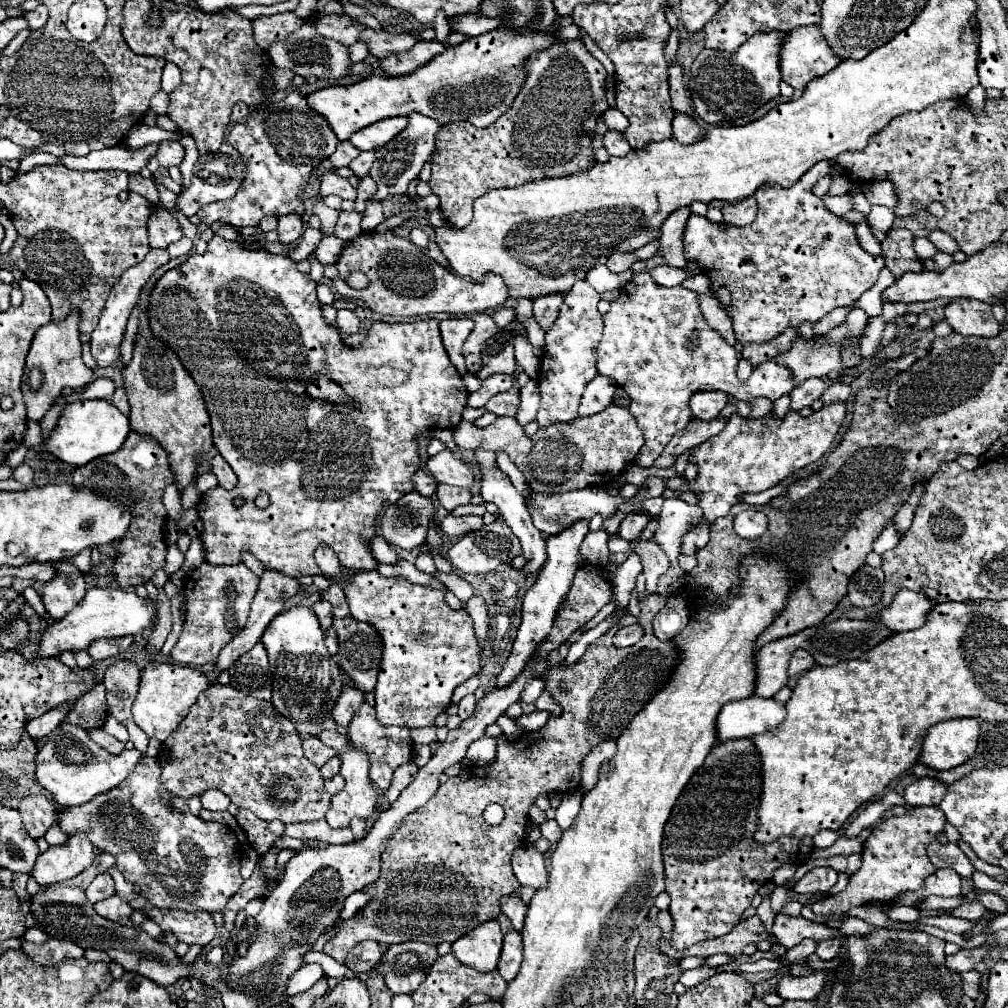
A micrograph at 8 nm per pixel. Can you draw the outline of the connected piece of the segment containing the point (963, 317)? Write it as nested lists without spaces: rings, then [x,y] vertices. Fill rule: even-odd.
[[[953,299],[945,305],[947,323],[961,335],[993,337],[999,333],[999,323],[993,317],[991,305],[971,299]]]

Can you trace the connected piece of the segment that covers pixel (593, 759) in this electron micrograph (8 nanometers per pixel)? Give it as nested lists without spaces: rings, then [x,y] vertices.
[[[603,741],[597,747],[593,747],[581,761],[581,789],[583,793],[591,791],[597,783],[597,773],[605,761],[609,761],[615,755],[615,741]]]

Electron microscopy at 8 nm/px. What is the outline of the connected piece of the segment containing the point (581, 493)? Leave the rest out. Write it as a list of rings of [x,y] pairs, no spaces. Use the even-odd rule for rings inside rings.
[[[587,487],[587,489],[579,489],[579,491],[571,491],[571,493],[561,493],[561,495],[531,493],[527,497],[527,507],[531,511],[533,525],[543,535],[555,535],[555,533],[561,533],[563,529],[571,527],[575,521],[591,519],[595,515],[601,515],[603,519],[613,517],[619,511],[619,505],[623,505],[627,501],[633,501],[633,499],[625,499],[625,497],[621,497],[621,493],[611,495],[605,487]]]

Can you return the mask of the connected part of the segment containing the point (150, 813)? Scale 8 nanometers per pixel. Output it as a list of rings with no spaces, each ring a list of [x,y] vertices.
[[[145,755],[145,757],[137,763],[135,771],[127,777],[127,781],[123,781],[123,785],[117,785],[115,789],[111,789],[111,791],[107,791],[107,793],[103,793],[103,795],[99,795],[99,797],[93,797],[93,801],[83,803],[83,805],[79,805],[79,807],[67,807],[67,809],[63,809],[63,811],[59,813],[59,823],[57,823],[57,825],[59,825],[61,831],[67,833],[67,835],[73,835],[73,833],[79,833],[79,831],[87,833],[87,835],[89,835],[89,841],[91,841],[95,847],[103,849],[103,853],[111,853],[111,855],[117,859],[115,867],[123,873],[123,877],[125,877],[127,881],[135,881],[135,883],[141,887],[143,895],[151,901],[153,907],[159,907],[159,909],[161,909],[161,907],[165,907],[165,909],[183,909],[183,911],[223,911],[227,899],[229,899],[229,897],[241,887],[241,883],[243,883],[243,877],[241,877],[241,873],[239,873],[241,845],[239,845],[239,841],[237,841],[237,837],[235,837],[235,831],[229,829],[229,827],[223,825],[223,823],[203,821],[203,819],[191,815],[191,811],[189,811],[185,799],[173,797],[171,793],[167,793],[167,791],[159,785],[159,775],[161,775],[161,767],[159,767],[157,759]]]

